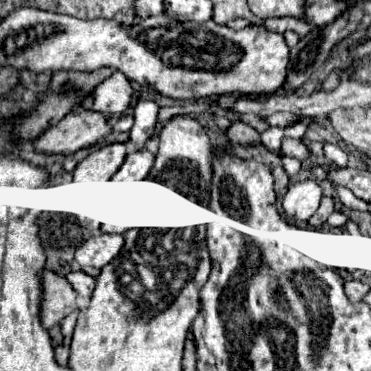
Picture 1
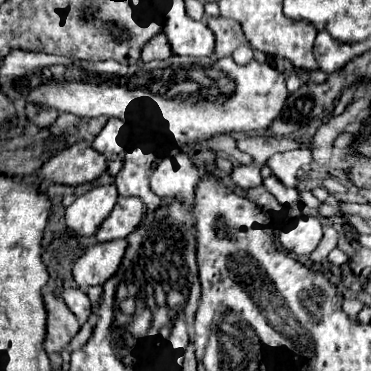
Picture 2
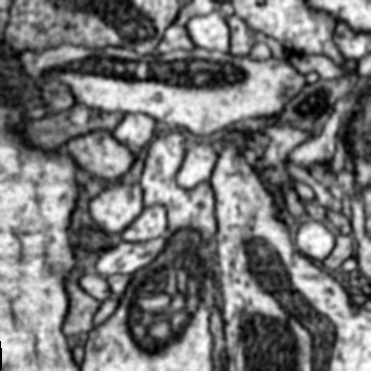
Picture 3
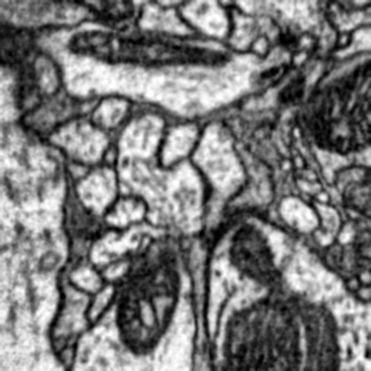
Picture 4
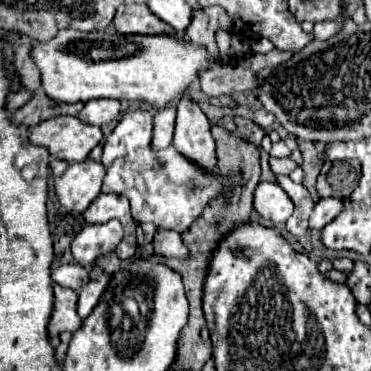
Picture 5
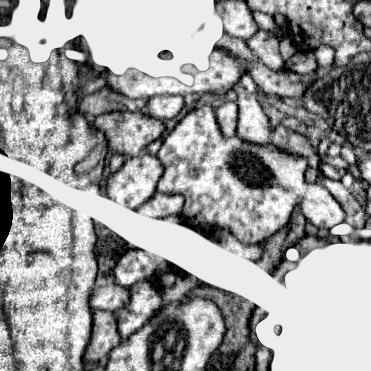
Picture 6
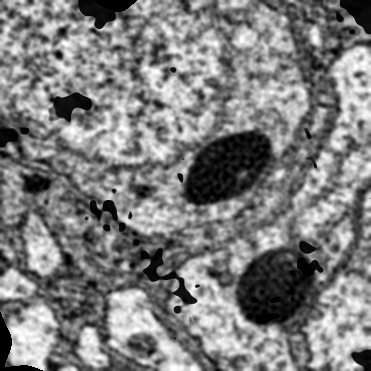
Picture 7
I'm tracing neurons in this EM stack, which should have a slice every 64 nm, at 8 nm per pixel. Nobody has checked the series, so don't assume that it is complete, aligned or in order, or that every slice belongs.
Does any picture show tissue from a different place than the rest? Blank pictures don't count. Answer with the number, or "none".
7

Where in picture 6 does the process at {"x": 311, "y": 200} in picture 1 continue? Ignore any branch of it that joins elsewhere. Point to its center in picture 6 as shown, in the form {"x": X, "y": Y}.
{"x": 201, "y": 162}

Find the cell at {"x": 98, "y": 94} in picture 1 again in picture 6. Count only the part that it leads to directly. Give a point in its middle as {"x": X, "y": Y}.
{"x": 166, "y": 108}

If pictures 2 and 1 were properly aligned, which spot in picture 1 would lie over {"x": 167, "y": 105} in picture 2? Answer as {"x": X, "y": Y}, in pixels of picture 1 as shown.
{"x": 170, "y": 65}

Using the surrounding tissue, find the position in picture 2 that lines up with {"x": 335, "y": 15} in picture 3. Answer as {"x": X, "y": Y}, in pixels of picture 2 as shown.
{"x": 316, "y": 25}

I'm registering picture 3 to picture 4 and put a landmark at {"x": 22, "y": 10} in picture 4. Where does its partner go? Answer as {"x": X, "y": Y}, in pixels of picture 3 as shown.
{"x": 40, "y": 30}

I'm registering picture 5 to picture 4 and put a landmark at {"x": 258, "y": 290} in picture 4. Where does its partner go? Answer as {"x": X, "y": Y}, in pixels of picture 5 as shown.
{"x": 247, "y": 275}

